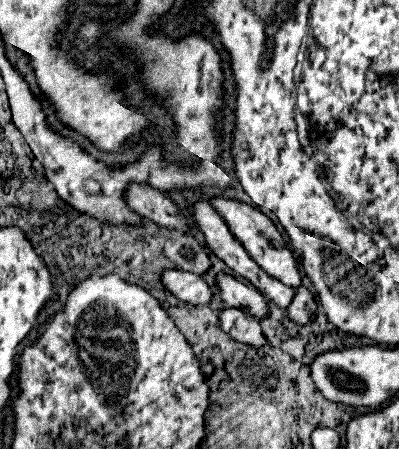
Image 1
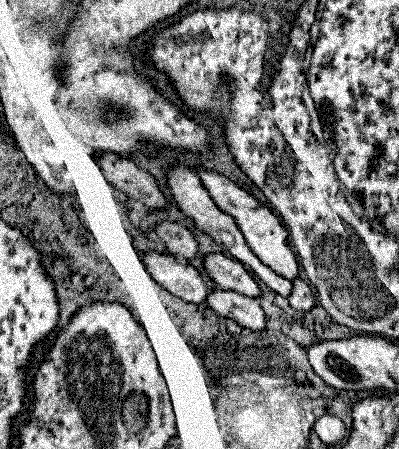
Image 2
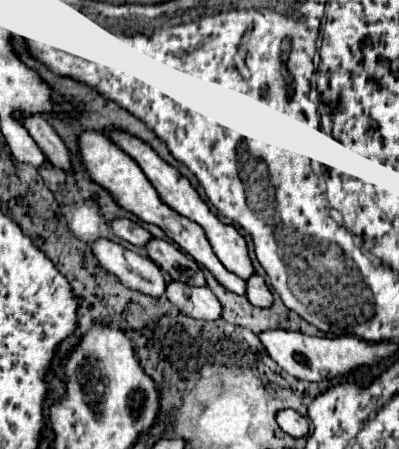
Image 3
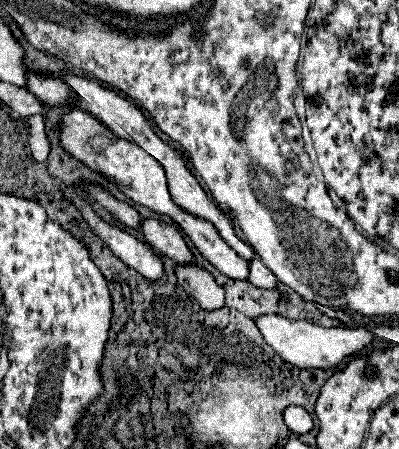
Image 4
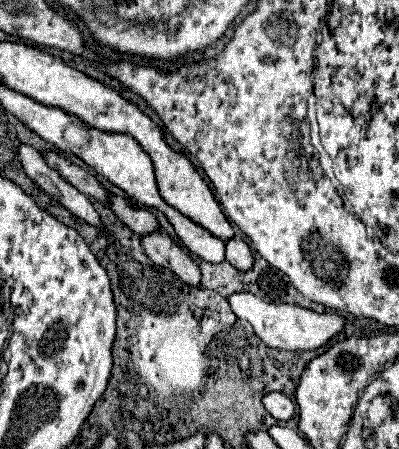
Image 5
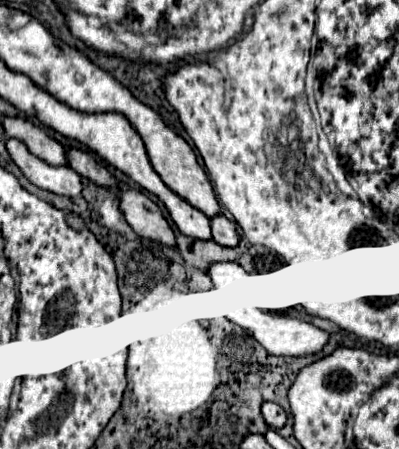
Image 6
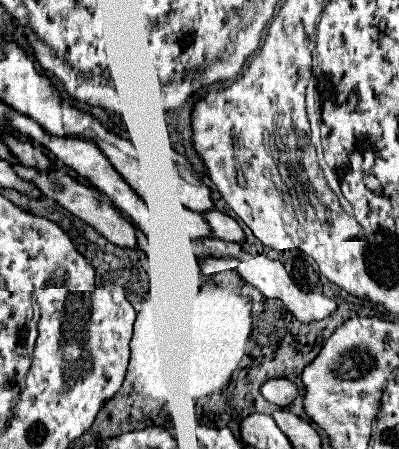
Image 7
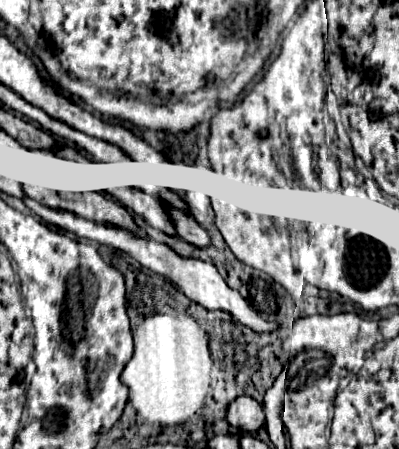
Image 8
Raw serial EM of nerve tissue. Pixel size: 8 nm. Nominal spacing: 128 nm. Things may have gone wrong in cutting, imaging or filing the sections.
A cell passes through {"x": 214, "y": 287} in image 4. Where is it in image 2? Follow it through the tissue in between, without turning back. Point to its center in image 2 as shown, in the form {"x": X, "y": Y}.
{"x": 249, "y": 313}

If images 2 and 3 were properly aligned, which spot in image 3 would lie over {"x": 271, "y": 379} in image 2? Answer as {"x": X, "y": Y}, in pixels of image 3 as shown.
{"x": 242, "y": 376}

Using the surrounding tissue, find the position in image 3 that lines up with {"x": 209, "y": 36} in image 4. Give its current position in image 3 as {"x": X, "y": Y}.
{"x": 225, "y": 31}

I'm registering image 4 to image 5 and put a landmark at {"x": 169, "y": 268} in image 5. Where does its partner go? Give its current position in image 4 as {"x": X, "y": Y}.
{"x": 180, "y": 276}

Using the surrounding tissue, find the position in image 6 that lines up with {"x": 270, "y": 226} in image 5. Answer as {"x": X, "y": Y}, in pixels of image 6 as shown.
{"x": 268, "y": 217}

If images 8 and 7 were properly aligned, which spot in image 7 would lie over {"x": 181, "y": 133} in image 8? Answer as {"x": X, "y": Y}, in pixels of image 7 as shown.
{"x": 181, "y": 131}

